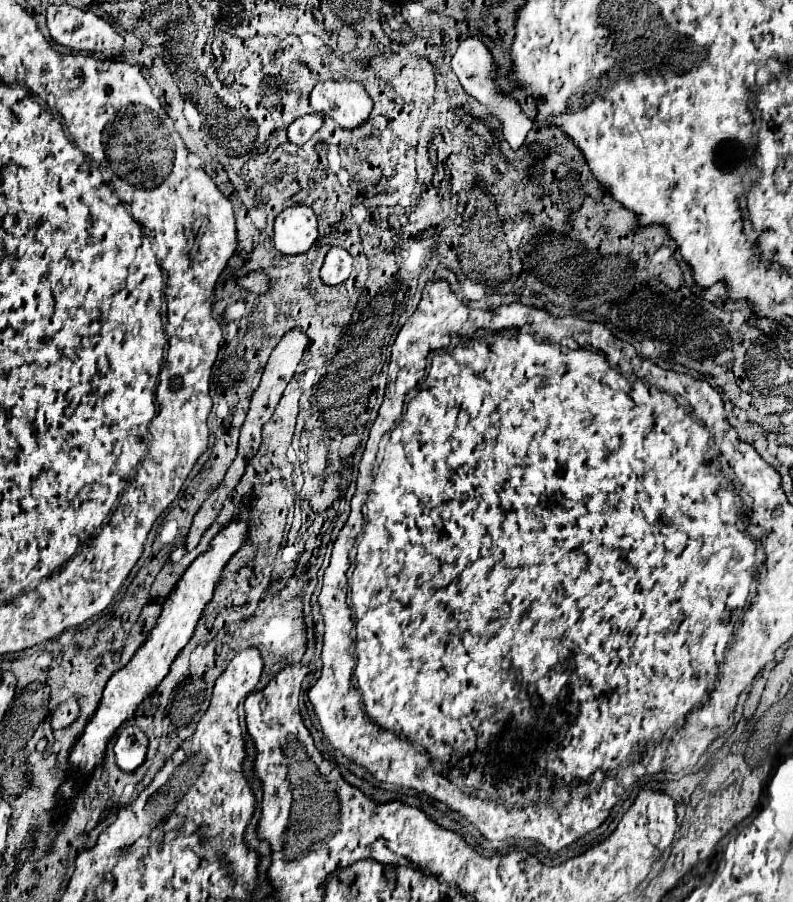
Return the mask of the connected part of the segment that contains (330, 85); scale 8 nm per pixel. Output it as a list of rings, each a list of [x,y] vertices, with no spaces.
[[[323,80],[311,92],[311,108],[333,118],[341,128],[361,128],[373,110],[373,100],[361,82]]]

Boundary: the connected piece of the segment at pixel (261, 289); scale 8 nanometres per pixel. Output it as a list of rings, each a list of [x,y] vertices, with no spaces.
[[[251,272],[243,278],[237,278],[237,286],[243,286],[249,292],[265,294],[269,290],[269,278],[263,272]]]

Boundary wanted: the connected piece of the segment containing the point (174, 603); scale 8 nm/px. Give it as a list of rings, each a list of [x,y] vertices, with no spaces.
[[[233,520],[229,526],[225,526],[211,542],[211,548],[201,554],[183,574],[183,578],[179,580],[177,588],[173,590],[173,594],[167,598],[165,608],[161,612],[161,618],[157,620],[157,626],[151,630],[147,642],[137,650],[137,654],[133,656],[133,660],[117,670],[111,680],[105,686],[103,692],[103,700],[95,712],[95,716],[89,720],[89,724],[85,726],[83,736],[79,736],[73,752],[71,752],[71,768],[83,770],[83,778],[87,778],[89,774],[93,774],[95,766],[103,760],[105,756],[105,746],[107,740],[115,734],[115,730],[133,716],[135,708],[141,704],[141,700],[151,694],[157,684],[167,676],[171,662],[175,660],[175,656],[181,652],[181,648],[189,642],[189,638],[193,636],[193,630],[203,614],[203,608],[207,606],[207,602],[213,598],[215,586],[219,582],[219,576],[225,568],[225,564],[231,560],[231,556],[241,548],[241,544],[245,542],[249,532],[249,524],[247,520]]]

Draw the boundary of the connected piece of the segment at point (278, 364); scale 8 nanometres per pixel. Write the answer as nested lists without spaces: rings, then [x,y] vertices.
[[[295,328],[295,330],[287,332],[287,334],[281,338],[281,342],[277,344],[277,348],[273,350],[271,358],[269,358],[269,362],[267,362],[267,366],[265,366],[265,370],[263,370],[263,378],[261,378],[261,382],[259,382],[259,388],[253,392],[253,398],[251,398],[251,406],[249,406],[249,412],[247,412],[247,420],[245,420],[245,424],[243,424],[243,428],[241,428],[241,436],[239,436],[237,458],[233,460],[233,464],[229,466],[229,470],[227,470],[223,482],[219,484],[219,488],[217,488],[211,496],[229,496],[229,494],[235,490],[235,486],[239,484],[239,480],[241,480],[241,476],[243,476],[243,472],[245,472],[247,462],[249,462],[249,460],[257,454],[257,450],[259,450],[259,444],[261,444],[261,428],[271,420],[271,416],[273,416],[273,412],[275,412],[275,408],[277,408],[277,402],[281,400],[281,394],[283,394],[283,390],[287,388],[291,376],[295,374],[295,368],[297,368],[297,364],[299,364],[299,360],[301,360],[301,356],[303,356],[303,350],[307,348],[307,342],[309,342],[309,340],[307,340],[305,332],[301,332],[299,328]]]

